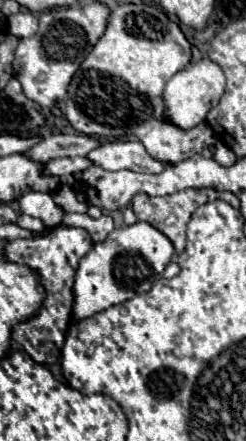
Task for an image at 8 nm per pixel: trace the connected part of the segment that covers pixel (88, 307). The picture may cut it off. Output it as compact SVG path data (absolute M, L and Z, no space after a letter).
M145 221L113 229L105 241L93 245L91 253L87 253L83 261L79 261L73 285L73 321L93 317L99 311L121 305L123 301L149 291L153 281L171 261L173 253L173 243Z

